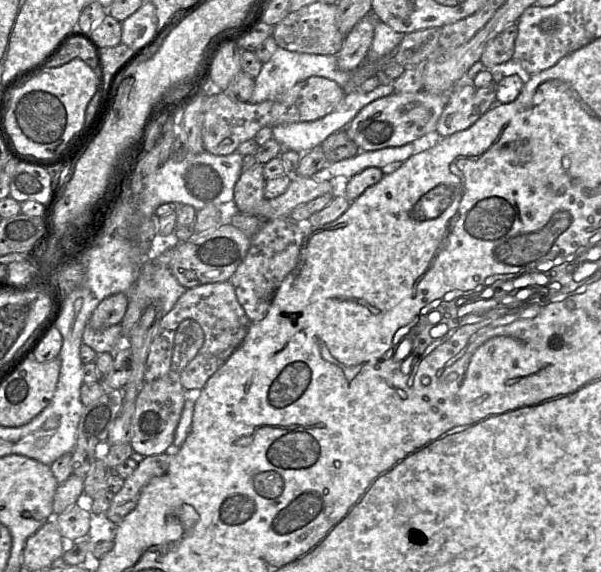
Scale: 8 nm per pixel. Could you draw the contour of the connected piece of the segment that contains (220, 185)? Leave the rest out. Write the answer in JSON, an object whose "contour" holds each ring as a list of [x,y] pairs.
{"contour":[[[181,144],[181,148],[150,176],[143,191],[140,212],[146,218],[152,218],[156,208],[164,203],[188,204],[198,211],[207,205],[219,206],[233,201],[234,186],[242,172],[242,160],[243,156],[237,151],[229,155],[214,155],[207,151],[194,154]]]}

